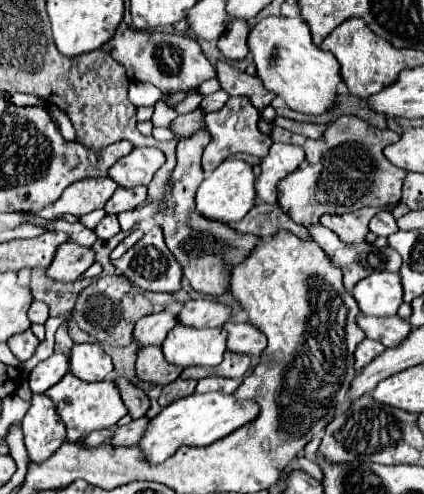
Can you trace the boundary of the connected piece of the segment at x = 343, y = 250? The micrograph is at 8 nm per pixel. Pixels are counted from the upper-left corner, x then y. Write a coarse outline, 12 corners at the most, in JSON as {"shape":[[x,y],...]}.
{"shape":[[320,223],[310,237],[344,269],[344,287],[374,271],[400,271],[392,247],[346,245]]}

